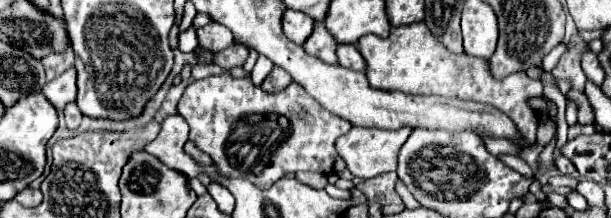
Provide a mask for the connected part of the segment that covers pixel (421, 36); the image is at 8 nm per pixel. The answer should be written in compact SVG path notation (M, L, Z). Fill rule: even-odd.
M416 22L404 28L392 28L388 38L364 36L360 38L360 54L366 60L366 76L372 88L384 88L386 92L408 92L408 94L434 94L460 100L474 100L490 104L502 110L516 125L526 144L536 142L539 123L538 113L530 107L530 98L544 96L542 82L530 80L526 72L514 72L504 80L496 80L490 72L490 64L480 58L466 54L452 54L432 36L424 22Z

